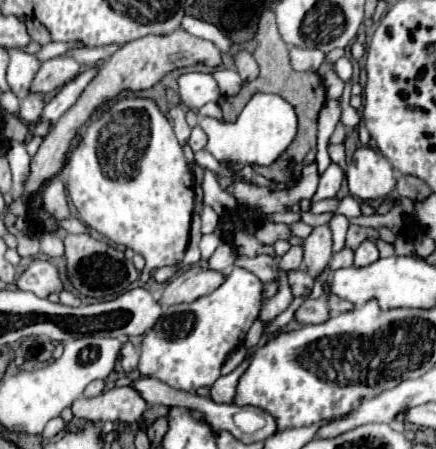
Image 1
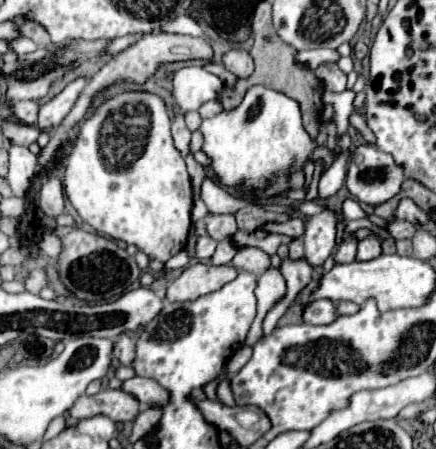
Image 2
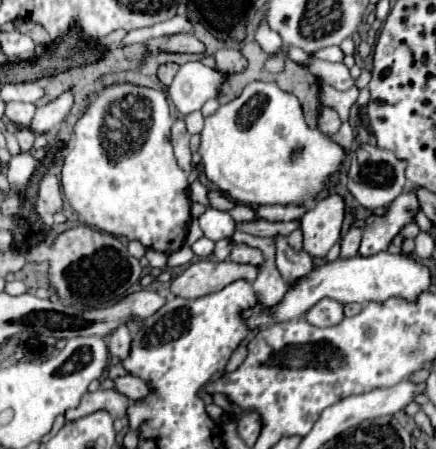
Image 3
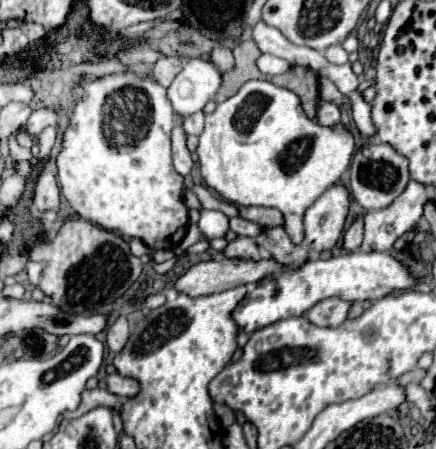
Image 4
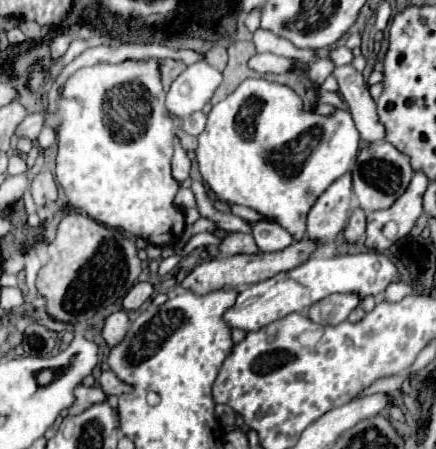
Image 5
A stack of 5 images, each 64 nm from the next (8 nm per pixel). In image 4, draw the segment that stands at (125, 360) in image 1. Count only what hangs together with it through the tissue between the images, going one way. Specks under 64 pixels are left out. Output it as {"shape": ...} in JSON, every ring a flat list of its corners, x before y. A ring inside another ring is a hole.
{"shape":[[118,316,106,330,106,342,108,342,108,348,116,354,120,352,120,348,124,348,126,340,128,340,128,334,130,334,130,328,128,328,128,320,124,316]]}

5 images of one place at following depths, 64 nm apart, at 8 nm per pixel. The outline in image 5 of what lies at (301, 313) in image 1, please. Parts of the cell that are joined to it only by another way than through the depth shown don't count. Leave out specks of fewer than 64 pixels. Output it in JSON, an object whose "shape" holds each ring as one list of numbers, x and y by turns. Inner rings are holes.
{"shape":[[354,292,350,294,332,294,326,296,324,300,318,300,316,304,310,306,308,316,312,322,320,326,336,326,348,318,348,314,360,306,362,298]]}

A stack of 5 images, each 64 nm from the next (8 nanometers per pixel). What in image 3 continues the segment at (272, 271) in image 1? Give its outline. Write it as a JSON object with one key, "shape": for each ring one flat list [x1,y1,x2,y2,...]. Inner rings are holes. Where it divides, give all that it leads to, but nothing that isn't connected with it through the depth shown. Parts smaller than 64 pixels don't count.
{"shape":[[234,244,232,252,230,252,230,258,234,262,240,262,240,264,262,264,264,258,262,258,262,252,258,248,252,248,248,244]]}

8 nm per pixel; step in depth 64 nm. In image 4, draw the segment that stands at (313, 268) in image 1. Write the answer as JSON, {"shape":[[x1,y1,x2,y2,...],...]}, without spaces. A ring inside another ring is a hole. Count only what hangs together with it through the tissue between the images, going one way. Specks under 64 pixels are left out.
{"shape":[[346,184,330,186,304,214,304,242,314,250,330,250,338,242,350,208]]}

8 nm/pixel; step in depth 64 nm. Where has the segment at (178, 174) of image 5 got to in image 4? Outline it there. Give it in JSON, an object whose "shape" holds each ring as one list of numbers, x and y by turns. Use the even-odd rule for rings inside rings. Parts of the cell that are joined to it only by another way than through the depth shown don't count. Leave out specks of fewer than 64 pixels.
{"shape":[[180,124,172,130,172,154,174,154,174,158,172,158,174,170,180,176,188,176,192,170,192,158,190,158,190,152,186,148,186,134,184,134]]}

